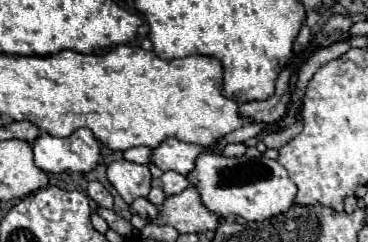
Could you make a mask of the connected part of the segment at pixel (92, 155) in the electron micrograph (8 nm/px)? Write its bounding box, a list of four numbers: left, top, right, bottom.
[33,128,101,172]

